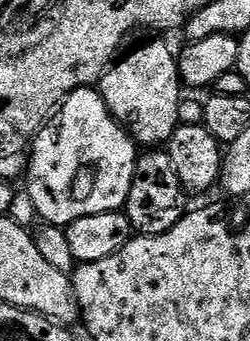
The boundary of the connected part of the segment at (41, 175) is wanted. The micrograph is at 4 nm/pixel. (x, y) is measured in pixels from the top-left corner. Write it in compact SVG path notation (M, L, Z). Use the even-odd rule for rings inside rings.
M94 86L78 88L34 136L29 147L25 189L44 224L66 229L81 217L126 208L136 158L135 140L111 115L98 90Z

